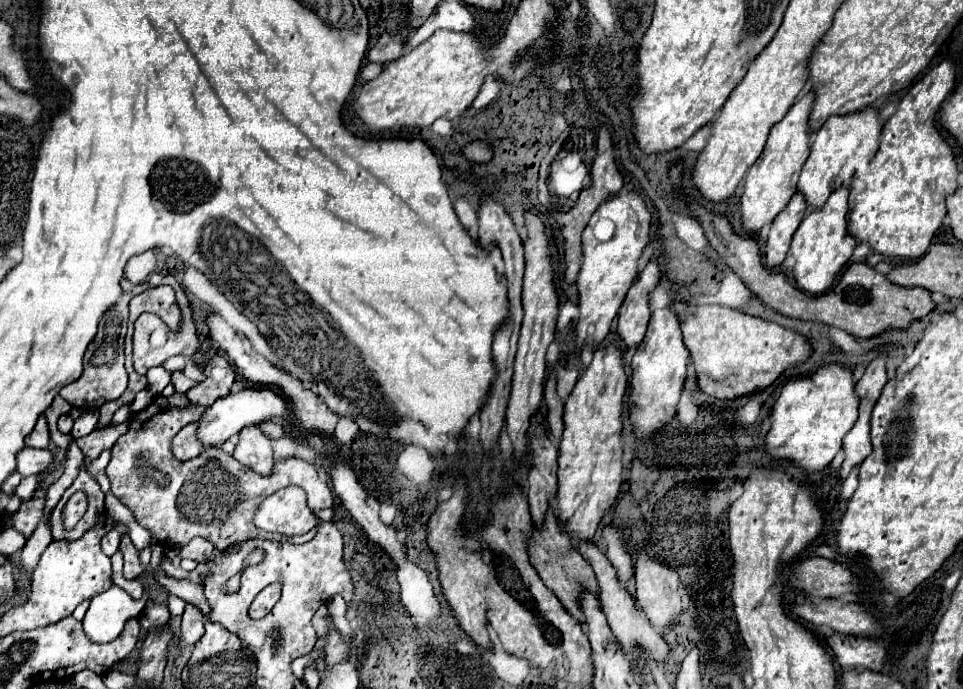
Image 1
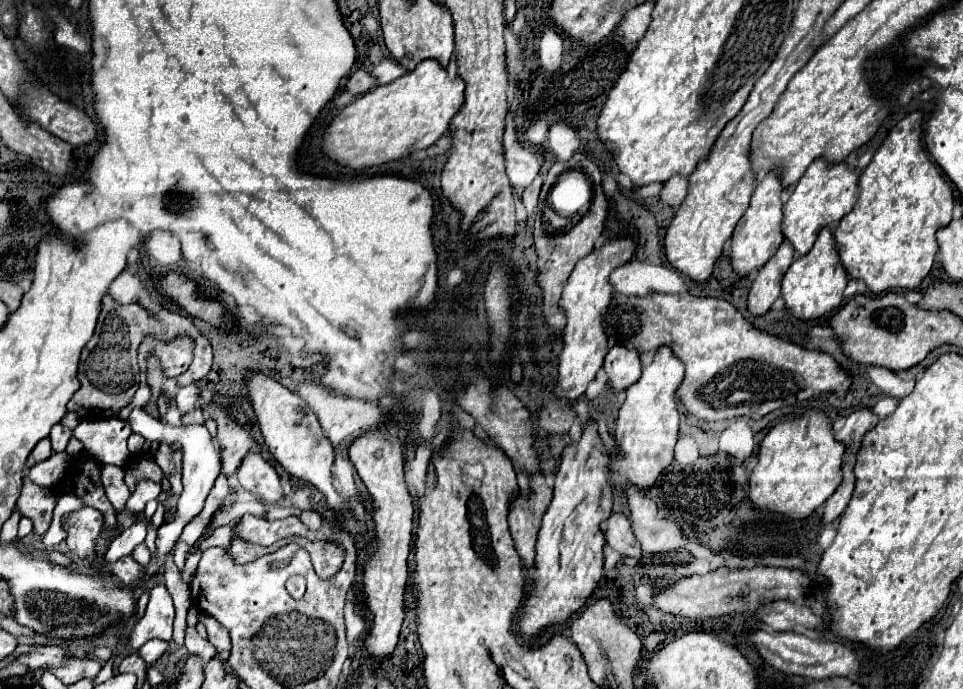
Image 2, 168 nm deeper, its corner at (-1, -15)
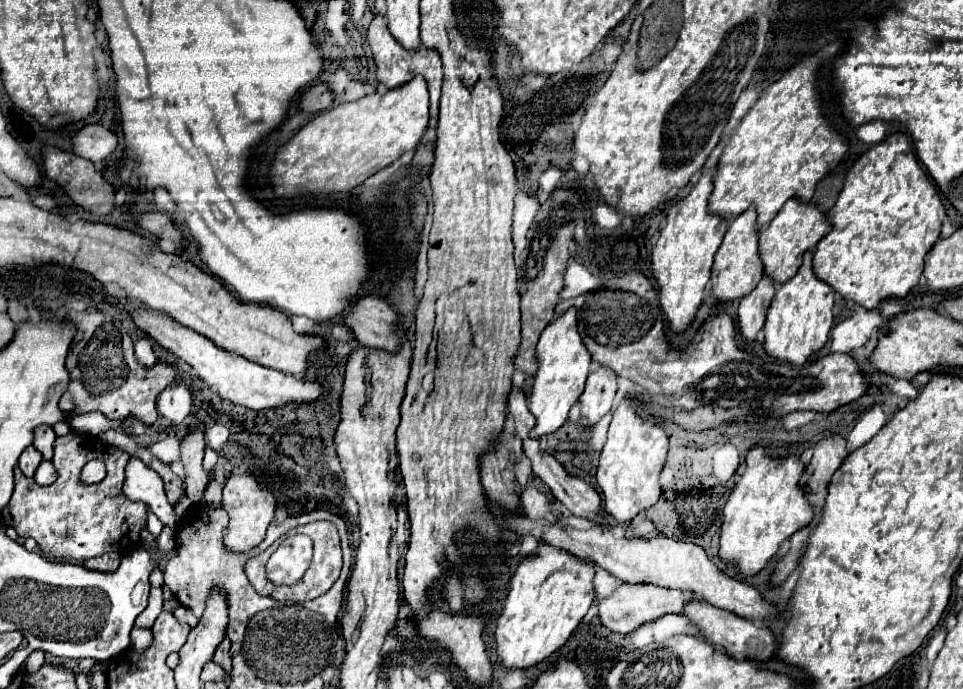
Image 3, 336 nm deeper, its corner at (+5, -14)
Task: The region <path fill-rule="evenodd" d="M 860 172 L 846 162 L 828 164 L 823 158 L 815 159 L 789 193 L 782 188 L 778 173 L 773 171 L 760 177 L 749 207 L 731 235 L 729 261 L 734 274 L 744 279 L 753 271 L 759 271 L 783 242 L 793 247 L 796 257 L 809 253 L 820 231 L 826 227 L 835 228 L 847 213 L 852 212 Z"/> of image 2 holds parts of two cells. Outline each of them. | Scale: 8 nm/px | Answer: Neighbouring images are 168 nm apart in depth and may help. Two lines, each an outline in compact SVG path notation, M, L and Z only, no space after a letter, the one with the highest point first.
M815 159L800 177L783 202L781 232L785 242L793 247L795 256L804 256L824 228L835 228L841 219L852 212L857 199L858 178L861 170L850 168L846 162L828 164L825 159Z
M769 172L765 177L760 177L751 195L748 209L744 212L740 221L736 224L730 239L729 261L734 274L739 279L748 278L753 271L762 269L768 260L778 251L780 245L785 242L781 232L783 219L783 202L788 196L782 188L782 182L778 173Z

